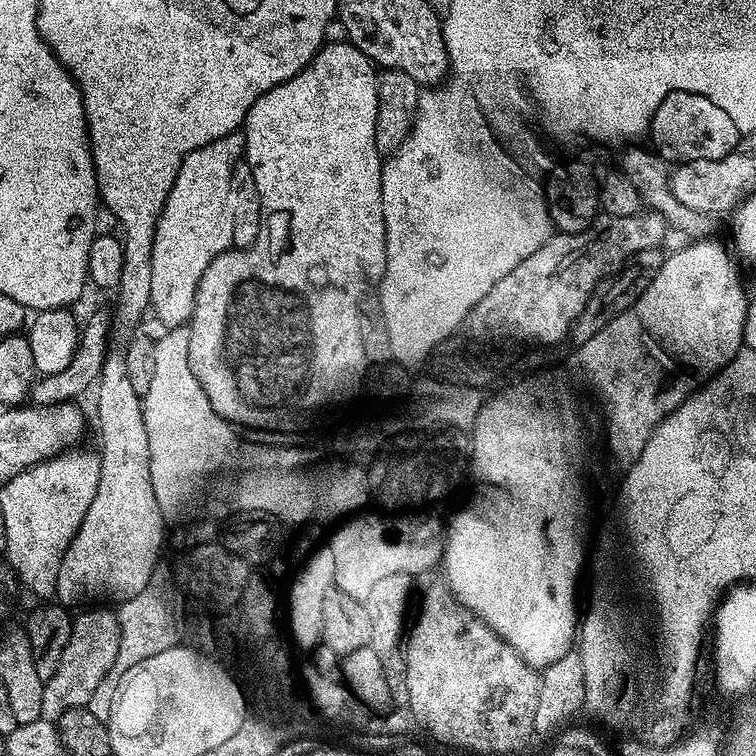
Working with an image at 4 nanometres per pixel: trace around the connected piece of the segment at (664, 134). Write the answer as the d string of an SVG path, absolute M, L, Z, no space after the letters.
M671 92L654 110L650 129L651 147L669 162L694 162L726 158L741 147L742 134L726 110L714 106L710 98L689 92Z

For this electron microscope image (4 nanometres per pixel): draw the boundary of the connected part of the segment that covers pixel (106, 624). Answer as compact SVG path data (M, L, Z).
M92 606L81 612L84 613L80 617L77 615L72 621L70 636L60 654L60 661L54 670L54 674L49 680L44 682L40 714L45 720L55 722L62 714L66 714L66 710L85 707L89 703L87 700L99 690L100 683L105 683L108 680L108 672L116 661L116 654L120 649L122 639L122 624L118 619L117 613L115 616L112 613L115 611L109 610L104 606Z

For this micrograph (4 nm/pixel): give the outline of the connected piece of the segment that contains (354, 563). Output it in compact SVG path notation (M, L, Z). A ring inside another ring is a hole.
M352 516L345 524L338 525L333 530L332 537L326 540L327 547L334 554L335 587L341 588L348 596L363 597L374 586L374 582L387 578L389 574L406 574L419 578L423 572L431 570L435 560L437 563L437 553L435 556L434 553L427 552L429 549L423 544L409 544L406 540L393 538L386 531L385 525L377 520L372 516Z

